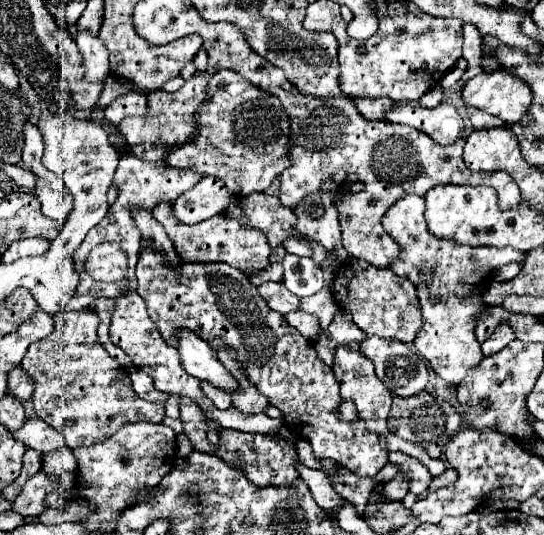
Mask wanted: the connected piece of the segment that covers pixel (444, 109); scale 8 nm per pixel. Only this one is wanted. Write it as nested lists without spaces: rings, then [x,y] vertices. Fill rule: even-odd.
[[[441,103],[433,109],[399,105],[389,111],[387,121],[419,129],[439,145],[451,145],[457,139],[467,137],[465,121],[459,117],[457,109],[447,103]]]

